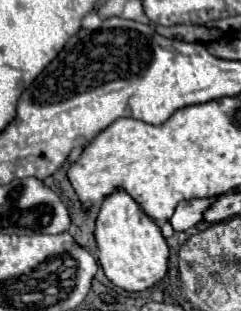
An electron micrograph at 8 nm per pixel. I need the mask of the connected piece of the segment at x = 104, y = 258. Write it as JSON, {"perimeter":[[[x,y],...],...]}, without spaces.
{"perimeter":[[[116,190],[110,194],[98,212],[96,218],[96,244],[98,260],[106,278],[128,292],[142,292],[158,284],[168,272],[168,246],[160,234],[160,228],[154,220],[142,214],[140,206],[124,192]]]}

